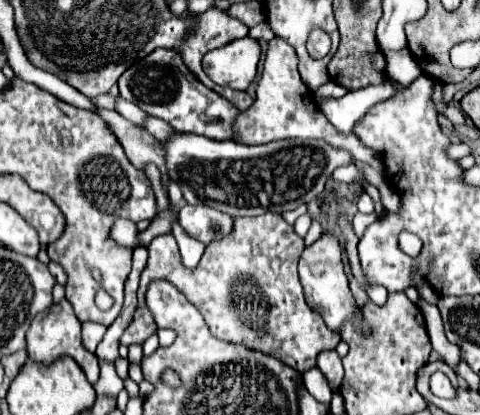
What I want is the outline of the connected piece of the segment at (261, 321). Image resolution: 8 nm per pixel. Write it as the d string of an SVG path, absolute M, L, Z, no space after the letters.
M278 213L236 217L234 231L224 239L212 241L194 269L182 265L178 245L171 233L159 235L148 245L148 265L138 289L138 309L120 337L120 343L144 343L158 331L144 297L150 281L166 279L204 315L206 325L216 339L242 343L250 349L268 353L298 373L308 371L316 365L320 351L336 348L341 335L328 329L322 317L304 301L296 269L302 251L304 241Z

